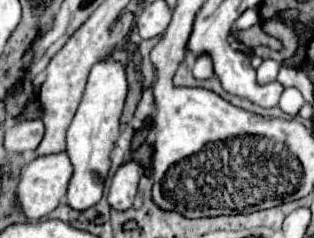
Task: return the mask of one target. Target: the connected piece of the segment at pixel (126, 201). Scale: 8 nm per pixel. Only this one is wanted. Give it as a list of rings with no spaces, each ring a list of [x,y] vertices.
[[[135,159],[125,161],[115,171],[115,175],[111,179],[109,195],[107,195],[107,199],[109,199],[109,203],[111,203],[113,209],[125,211],[125,209],[129,209],[133,205],[133,199],[135,199],[141,175],[143,175],[143,167]]]

